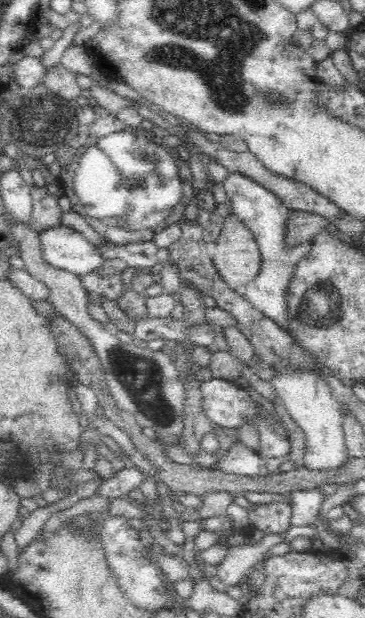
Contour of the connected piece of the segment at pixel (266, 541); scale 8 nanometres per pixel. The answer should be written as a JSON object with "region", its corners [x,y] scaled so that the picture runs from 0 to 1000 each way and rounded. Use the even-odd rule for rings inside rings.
{"region":[[[781,861],[775,862],[740,862],[726,866],[718,875],[701,877],[693,882],[644,882],[625,885],[627,892],[616,895],[616,901],[595,911],[595,937],[605,943],[616,943],[627,951],[644,947],[671,929],[693,921],[721,906],[726,895],[775,879],[781,875]]]}

